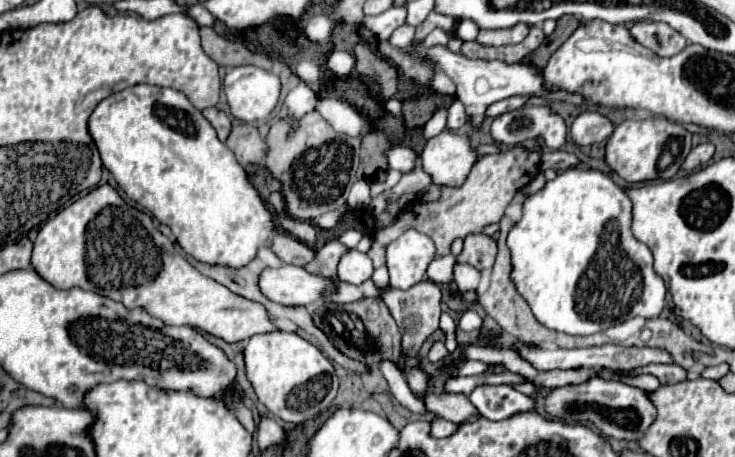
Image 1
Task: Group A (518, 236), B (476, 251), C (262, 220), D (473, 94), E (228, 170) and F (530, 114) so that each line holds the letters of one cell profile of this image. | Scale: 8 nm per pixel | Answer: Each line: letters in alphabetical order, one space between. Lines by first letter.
A
B
C E
D
F

